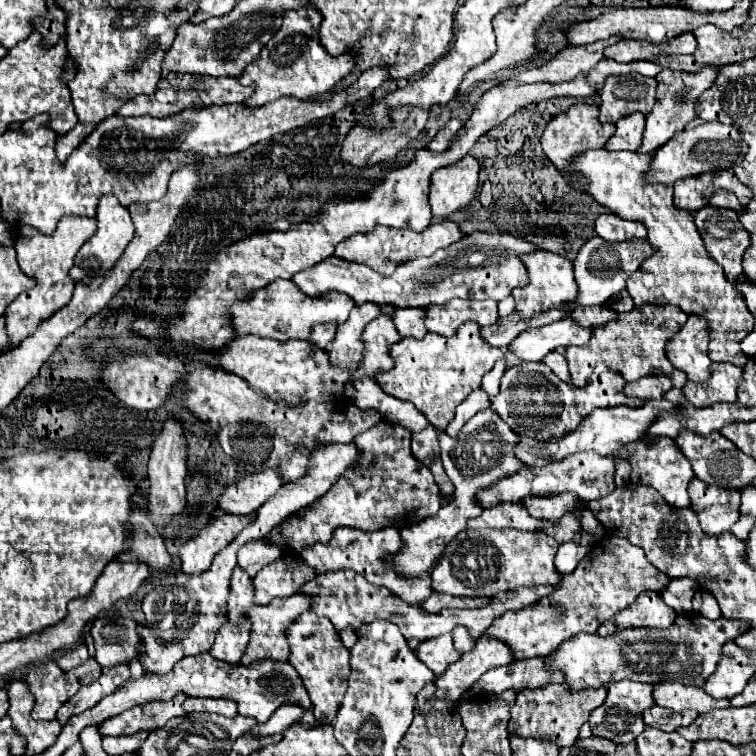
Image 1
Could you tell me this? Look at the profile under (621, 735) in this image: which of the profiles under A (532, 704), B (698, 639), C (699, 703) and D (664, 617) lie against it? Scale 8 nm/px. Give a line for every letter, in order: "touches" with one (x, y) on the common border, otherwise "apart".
A: touches (599, 704)
B: touches (630, 680)
C: touches (653, 696)
D: apart

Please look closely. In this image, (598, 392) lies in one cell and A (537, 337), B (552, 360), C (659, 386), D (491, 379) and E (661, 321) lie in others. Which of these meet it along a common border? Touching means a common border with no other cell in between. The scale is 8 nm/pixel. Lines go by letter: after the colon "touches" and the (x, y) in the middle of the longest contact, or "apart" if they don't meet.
A: touches (531, 361)
B: touches (554, 373)
C: touches (629, 396)
D: touches (499, 384)
E: touches (593, 373)

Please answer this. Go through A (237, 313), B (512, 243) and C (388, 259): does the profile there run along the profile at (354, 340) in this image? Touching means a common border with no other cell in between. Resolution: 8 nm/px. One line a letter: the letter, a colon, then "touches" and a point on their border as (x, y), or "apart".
A: touches (347, 317)
B: touches (377, 303)
C: apart

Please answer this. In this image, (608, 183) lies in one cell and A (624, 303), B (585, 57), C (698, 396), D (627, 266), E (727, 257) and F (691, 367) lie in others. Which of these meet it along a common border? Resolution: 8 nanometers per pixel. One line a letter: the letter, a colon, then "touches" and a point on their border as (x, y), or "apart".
A: touches (631, 297)
B: apart
C: touches (728, 362)
D: touches (642, 261)
E: touches (708, 251)
F: touches (709, 333)

